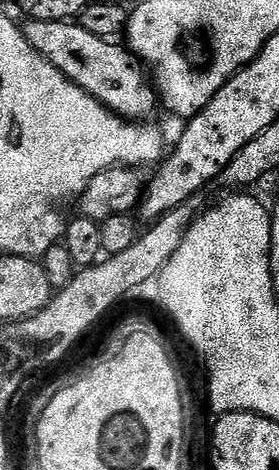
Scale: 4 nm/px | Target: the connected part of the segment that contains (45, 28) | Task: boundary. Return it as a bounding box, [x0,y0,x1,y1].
[23,19,159,117]

